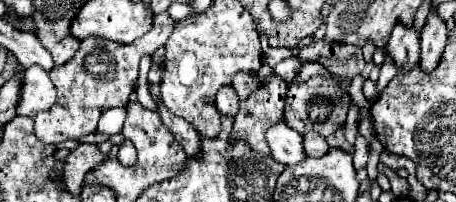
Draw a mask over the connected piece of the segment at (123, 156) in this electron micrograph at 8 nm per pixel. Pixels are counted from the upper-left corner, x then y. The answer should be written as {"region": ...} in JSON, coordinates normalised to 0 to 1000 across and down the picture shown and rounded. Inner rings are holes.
{"region":[[[276,693],[272,713],[263,713],[263,752],[259,752],[259,792],[268,822],[289,822],[298,812],[298,733],[285,693]]]}

